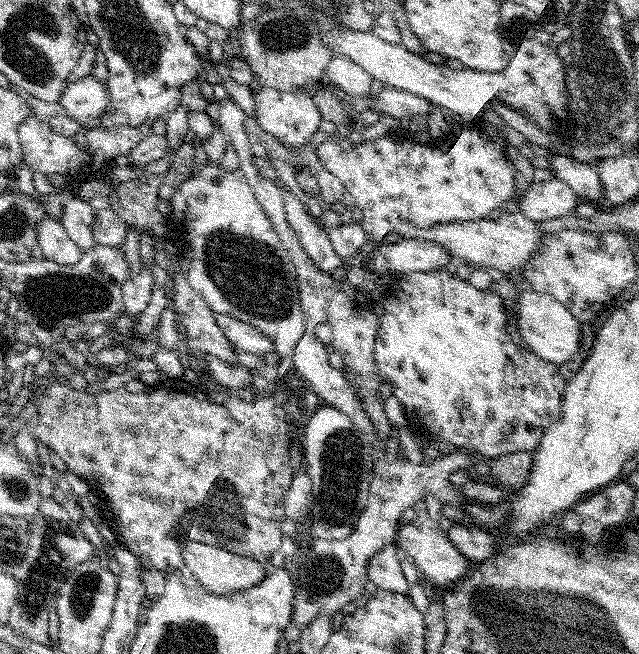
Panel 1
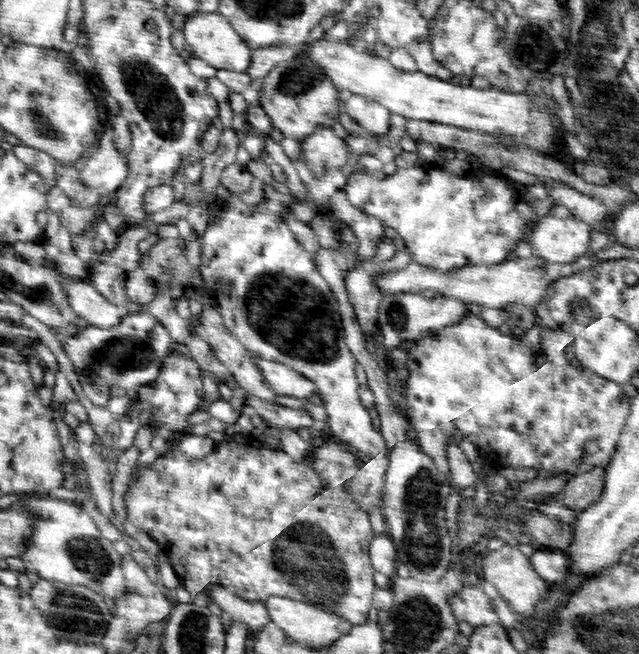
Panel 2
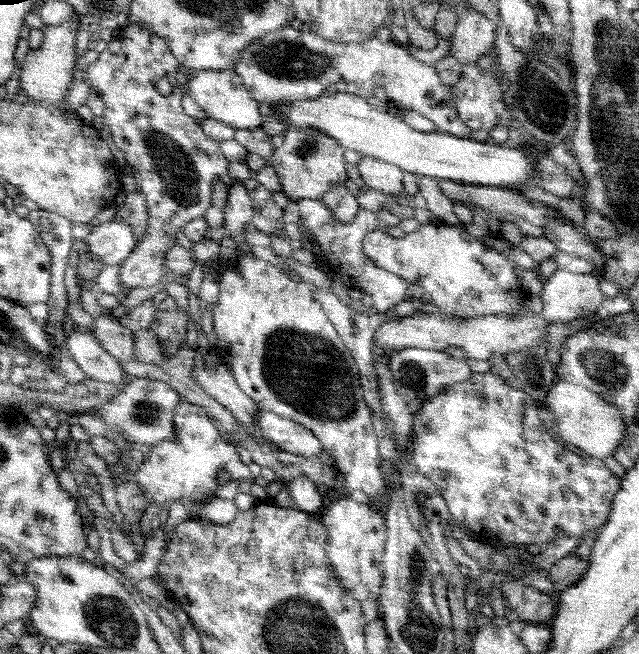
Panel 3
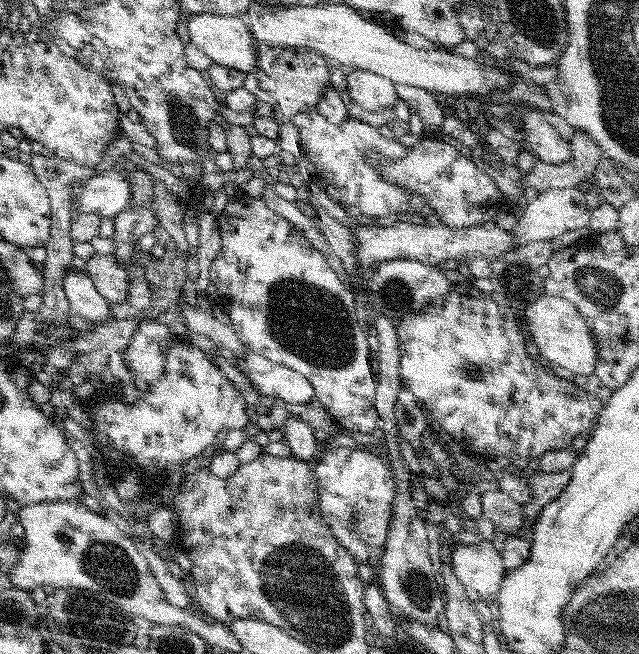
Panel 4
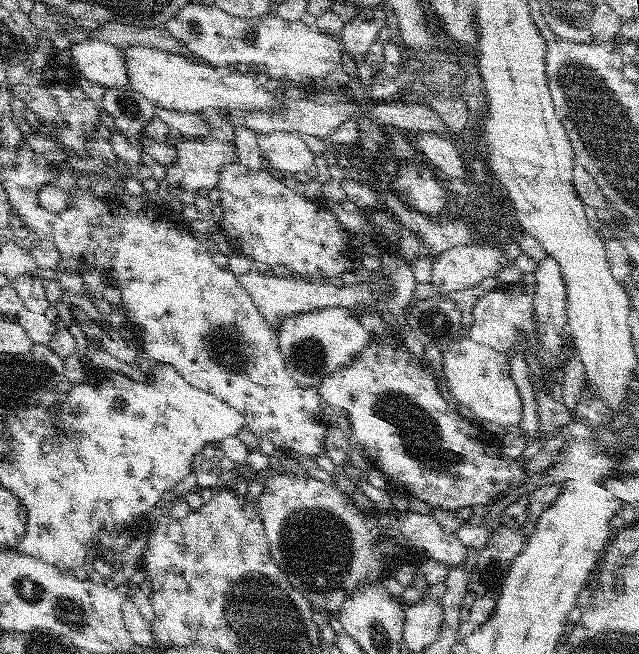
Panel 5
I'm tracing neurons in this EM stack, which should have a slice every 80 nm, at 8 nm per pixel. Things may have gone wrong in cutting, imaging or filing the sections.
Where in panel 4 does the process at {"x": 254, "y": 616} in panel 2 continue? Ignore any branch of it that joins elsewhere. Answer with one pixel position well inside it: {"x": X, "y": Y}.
{"x": 69, "y": 548}

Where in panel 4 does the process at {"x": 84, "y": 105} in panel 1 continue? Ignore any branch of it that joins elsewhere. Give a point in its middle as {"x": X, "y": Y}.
{"x": 109, "y": 195}

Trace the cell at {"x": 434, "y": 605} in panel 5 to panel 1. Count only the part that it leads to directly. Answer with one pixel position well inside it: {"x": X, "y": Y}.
{"x": 428, "y": 545}

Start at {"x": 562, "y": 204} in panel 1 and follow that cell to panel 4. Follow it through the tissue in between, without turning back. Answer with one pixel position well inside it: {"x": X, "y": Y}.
{"x": 557, "y": 210}

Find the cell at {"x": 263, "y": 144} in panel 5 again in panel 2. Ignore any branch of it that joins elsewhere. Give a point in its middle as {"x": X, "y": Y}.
{"x": 367, "y": 114}

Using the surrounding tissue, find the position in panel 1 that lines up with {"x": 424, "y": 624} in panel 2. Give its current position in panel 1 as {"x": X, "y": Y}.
{"x": 329, "y": 583}

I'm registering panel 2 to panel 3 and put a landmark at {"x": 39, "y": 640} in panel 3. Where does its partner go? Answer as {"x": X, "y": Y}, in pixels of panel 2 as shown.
{"x": 17, "y": 577}

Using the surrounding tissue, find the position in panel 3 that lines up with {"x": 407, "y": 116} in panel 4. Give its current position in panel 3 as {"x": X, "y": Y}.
{"x": 414, "y": 203}

